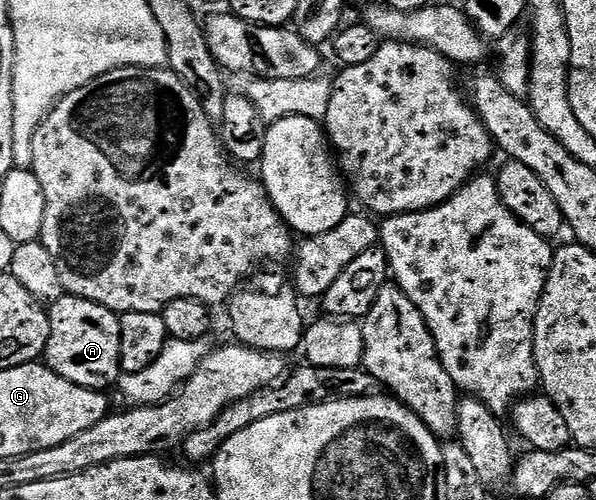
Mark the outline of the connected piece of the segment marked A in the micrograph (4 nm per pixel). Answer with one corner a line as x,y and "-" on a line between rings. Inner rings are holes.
65,295
50,302
49,343
45,354
45,364
57,375
69,379
86,389
107,391
121,376
119,356
121,355
120,314
101,307
89,299

